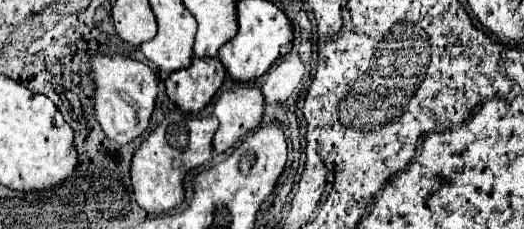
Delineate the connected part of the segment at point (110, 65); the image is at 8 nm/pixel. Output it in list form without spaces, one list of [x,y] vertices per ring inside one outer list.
[[[96,55],[90,59],[94,91],[94,115],[102,125],[108,139],[124,145],[140,137],[150,123],[154,101],[158,93],[156,77],[152,69],[126,55]]]

